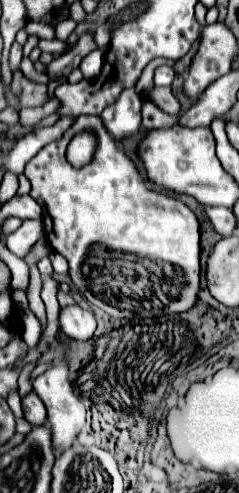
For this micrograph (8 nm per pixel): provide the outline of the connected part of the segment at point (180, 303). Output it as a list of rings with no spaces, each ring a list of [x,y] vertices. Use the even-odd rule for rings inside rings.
[[[78,116],[78,120],[64,132],[64,136],[62,136],[60,140],[56,140],[56,142],[52,142],[52,144],[44,146],[44,148],[26,164],[26,178],[28,178],[30,184],[32,184],[30,196],[32,196],[40,206],[46,206],[46,212],[48,212],[48,216],[52,218],[52,234],[48,236],[50,246],[52,246],[58,254],[62,254],[62,256],[68,260],[68,264],[70,264],[70,278],[72,278],[72,282],[76,284],[76,288],[84,294],[84,298],[86,298],[90,304],[98,306],[100,310],[104,310],[104,312],[110,314],[112,318],[122,318],[122,316],[124,316],[124,318],[132,318],[134,314],[136,314],[136,316],[142,316],[142,318],[148,318],[148,316],[152,318],[152,316],[160,316],[160,314],[178,314],[178,312],[190,310],[190,308],[196,304],[196,296],[198,296],[198,274],[200,274],[200,250],[202,250],[202,248],[200,248],[200,224],[198,224],[194,212],[192,212],[186,204],[182,204],[180,200],[162,196],[162,194],[158,194],[158,192],[154,192],[154,190],[150,190],[150,188],[146,186],[146,180],[144,180],[144,176],[136,170],[134,162],[124,154],[124,150],[114,142],[114,138],[108,136],[106,128],[102,128],[100,116]],[[84,130],[92,130],[92,132],[96,134],[98,146],[96,146],[96,152],[94,152],[94,160],[92,160],[90,164],[86,164],[86,166],[82,166],[82,168],[74,168],[74,166],[66,160],[66,148],[68,148],[68,144],[70,144],[70,140],[74,138],[74,134],[84,132]],[[112,252],[128,252],[128,254],[132,254],[132,256],[150,258],[152,264],[150,264],[148,270],[150,270],[152,274],[126,274],[126,264],[124,264],[124,262],[114,262],[114,260],[112,260]]]

